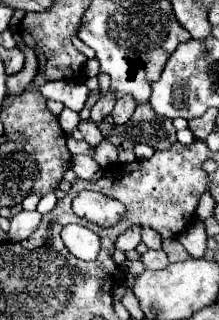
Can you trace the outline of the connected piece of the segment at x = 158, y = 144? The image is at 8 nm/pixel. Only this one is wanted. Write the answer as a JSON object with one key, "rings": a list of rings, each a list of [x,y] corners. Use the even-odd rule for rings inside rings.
{"rings":[[[148,102],[138,104],[132,118],[126,124],[114,124],[110,136],[106,136],[108,142],[112,142],[118,152],[126,150],[122,158],[126,158],[130,162],[132,156],[132,148],[140,142],[154,146],[156,150],[166,150],[168,146],[172,146],[176,142],[176,130],[172,126],[170,118],[158,116],[152,106]]]}

